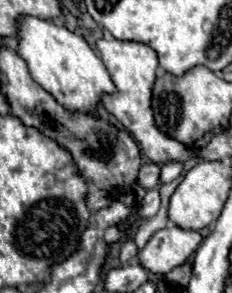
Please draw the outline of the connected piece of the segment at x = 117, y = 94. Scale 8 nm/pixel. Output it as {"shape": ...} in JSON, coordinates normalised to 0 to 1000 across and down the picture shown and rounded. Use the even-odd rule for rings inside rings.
{"shape":[[[448,126],[414,140],[414,174],[431,181],[431,195],[440,195],[440,208],[448,208],[491,290],[500,290],[491,317],[440,324],[448,372],[466,386],[483,386],[578,461],[578,474],[603,488],[612,515],[638,529],[647,549],[664,549],[681,563],[707,563],[707,556],[733,556],[733,549],[767,549],[767,556],[810,549],[828,536],[828,515],[810,502],[793,502],[784,488],[707,461],[664,427],[647,338],[655,338],[655,283],[672,270],[672,235],[681,235],[672,181],[621,147],[448,133]]]}

